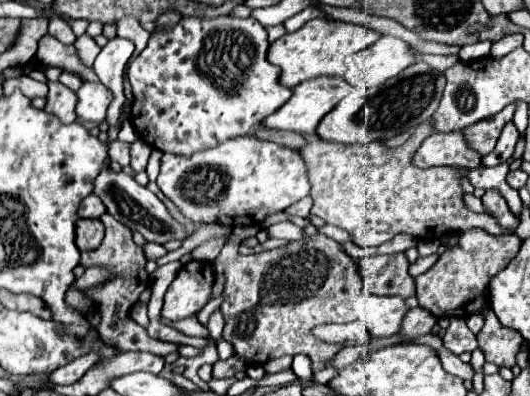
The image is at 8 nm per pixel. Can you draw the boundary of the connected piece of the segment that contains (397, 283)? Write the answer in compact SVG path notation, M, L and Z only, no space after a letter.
M405 254L369 256L357 260L359 276L363 280L363 292L377 296L401 296L415 294L413 278L409 276L409 262Z

